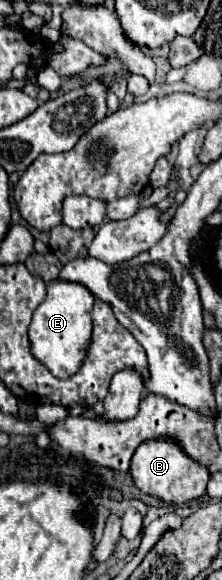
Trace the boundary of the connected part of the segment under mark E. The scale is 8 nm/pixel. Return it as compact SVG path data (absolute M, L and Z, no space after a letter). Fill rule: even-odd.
M56 279L48 285L46 299L34 311L28 333L32 353L38 361L44 361L44 365L48 365L48 369L60 379L76 373L80 361L84 361L84 353L92 335L92 305L94 295L84 285Z

